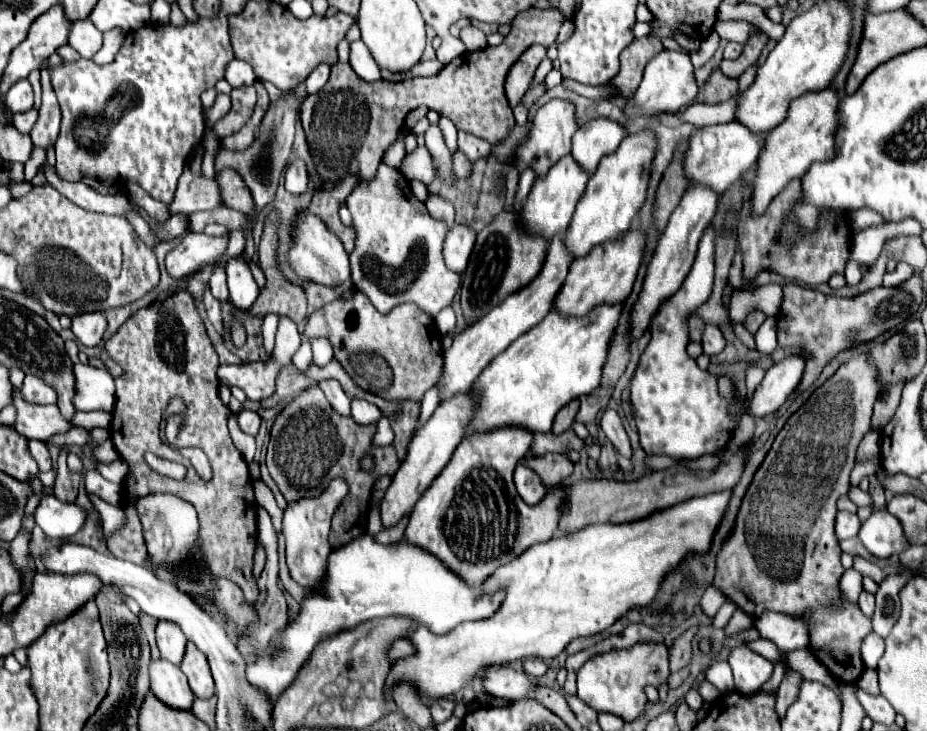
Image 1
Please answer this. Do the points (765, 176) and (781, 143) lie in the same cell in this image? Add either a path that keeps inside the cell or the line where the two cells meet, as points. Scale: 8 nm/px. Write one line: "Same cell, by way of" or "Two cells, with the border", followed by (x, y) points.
Same cell, by way of (775, 162)

